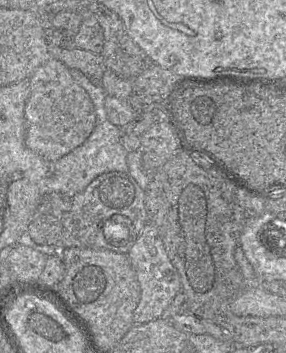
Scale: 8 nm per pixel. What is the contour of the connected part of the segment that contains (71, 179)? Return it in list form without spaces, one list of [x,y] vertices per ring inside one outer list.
[[[70,69],[73,79],[88,93],[96,112],[96,125],[86,141],[51,164],[51,174],[45,182],[45,193],[57,192],[74,195],[82,192],[96,177],[107,172],[130,174],[145,191],[152,174],[147,174],[142,166],[143,150],[127,152],[122,143],[122,129],[112,124],[106,114],[106,92],[102,85],[96,85],[78,69]]]

